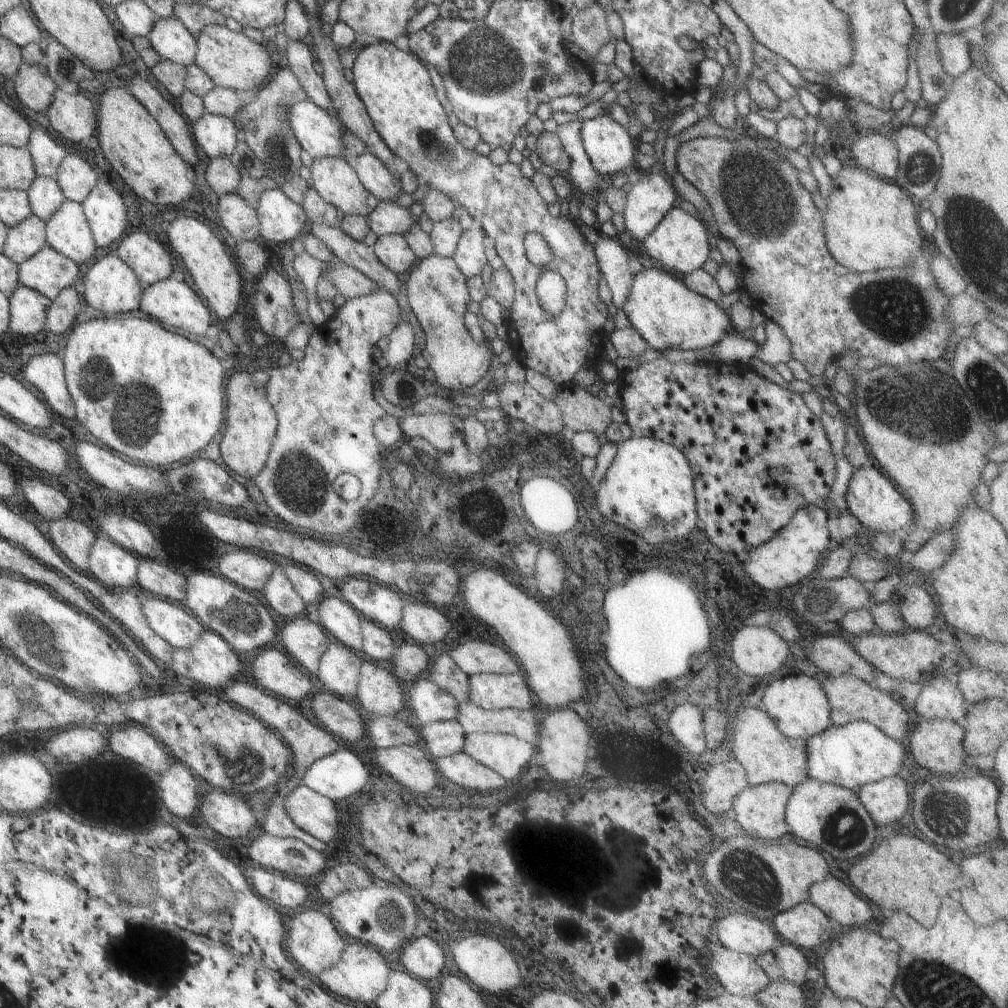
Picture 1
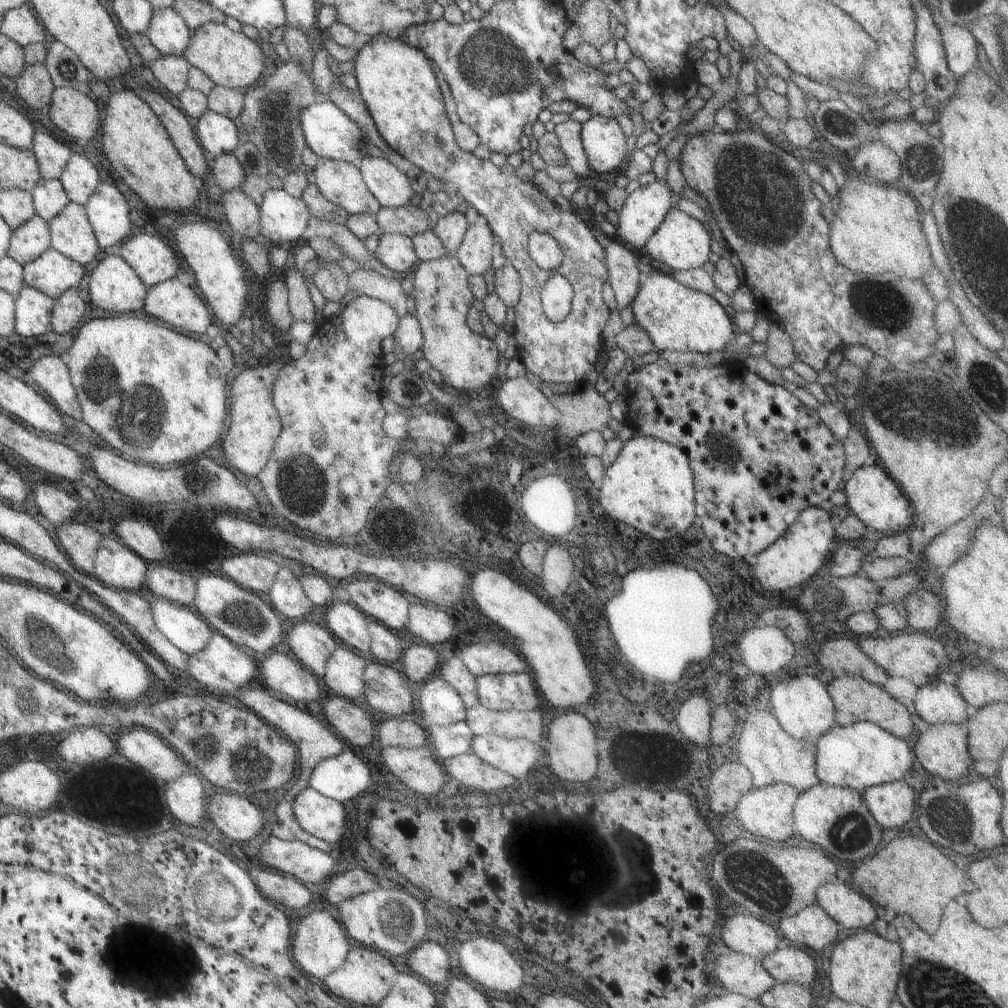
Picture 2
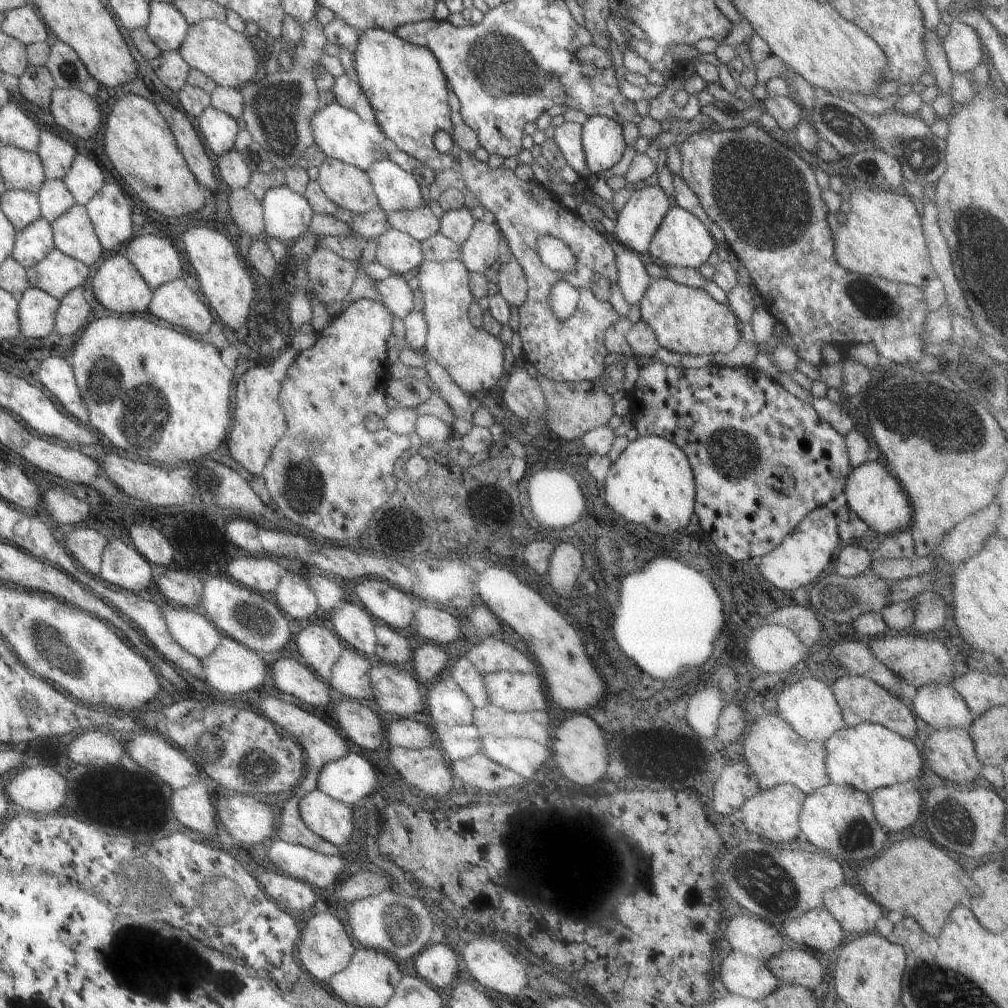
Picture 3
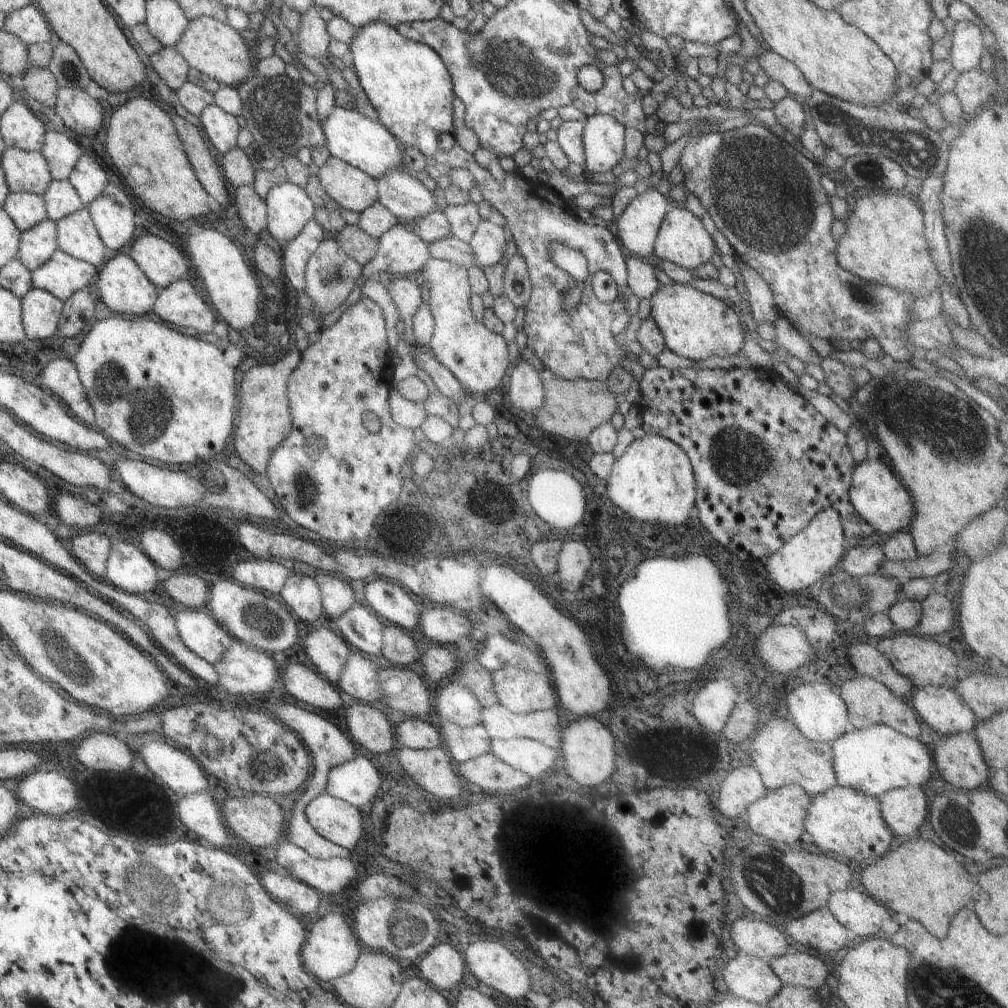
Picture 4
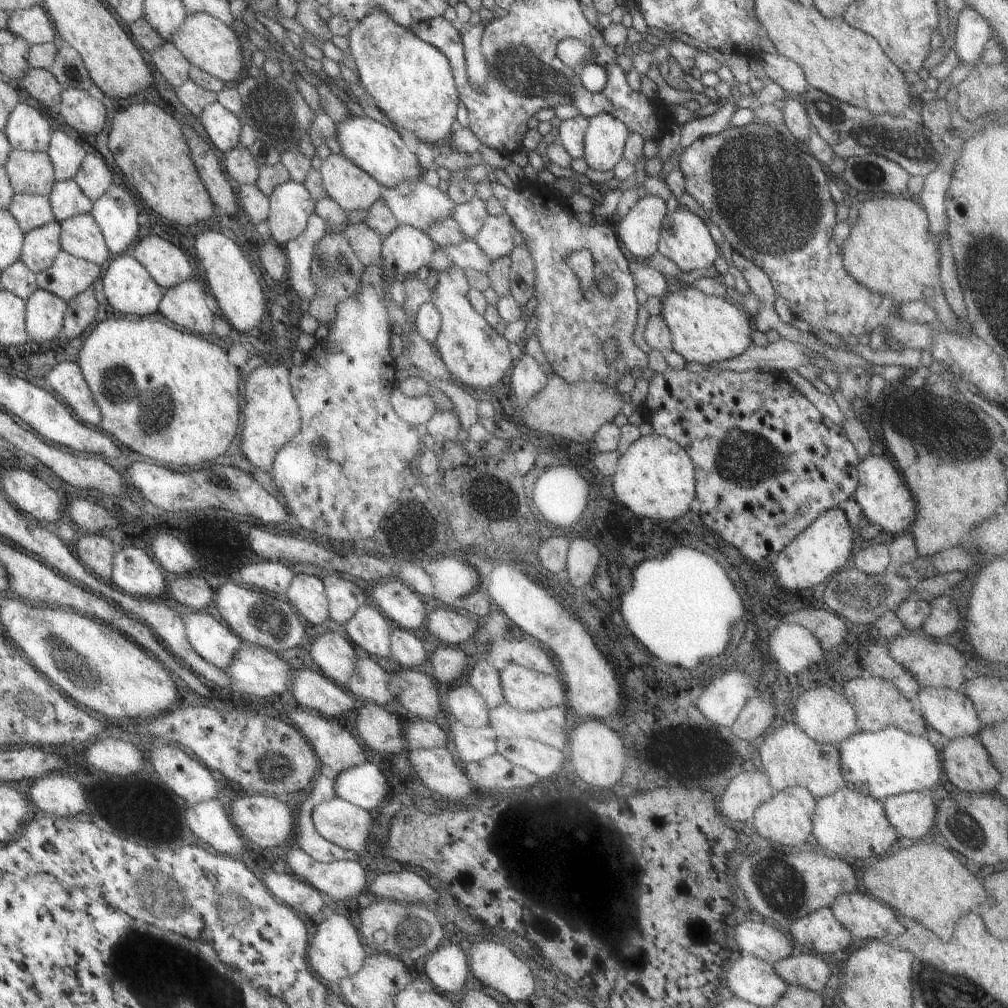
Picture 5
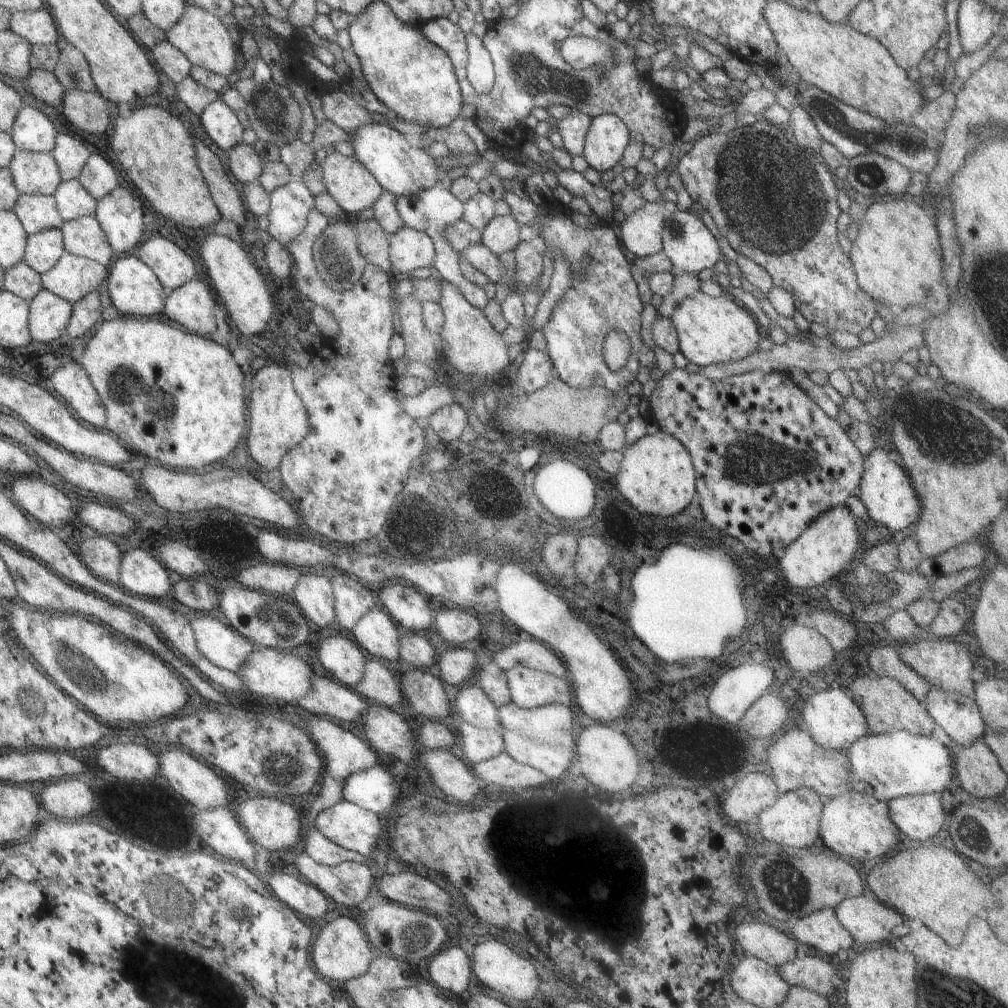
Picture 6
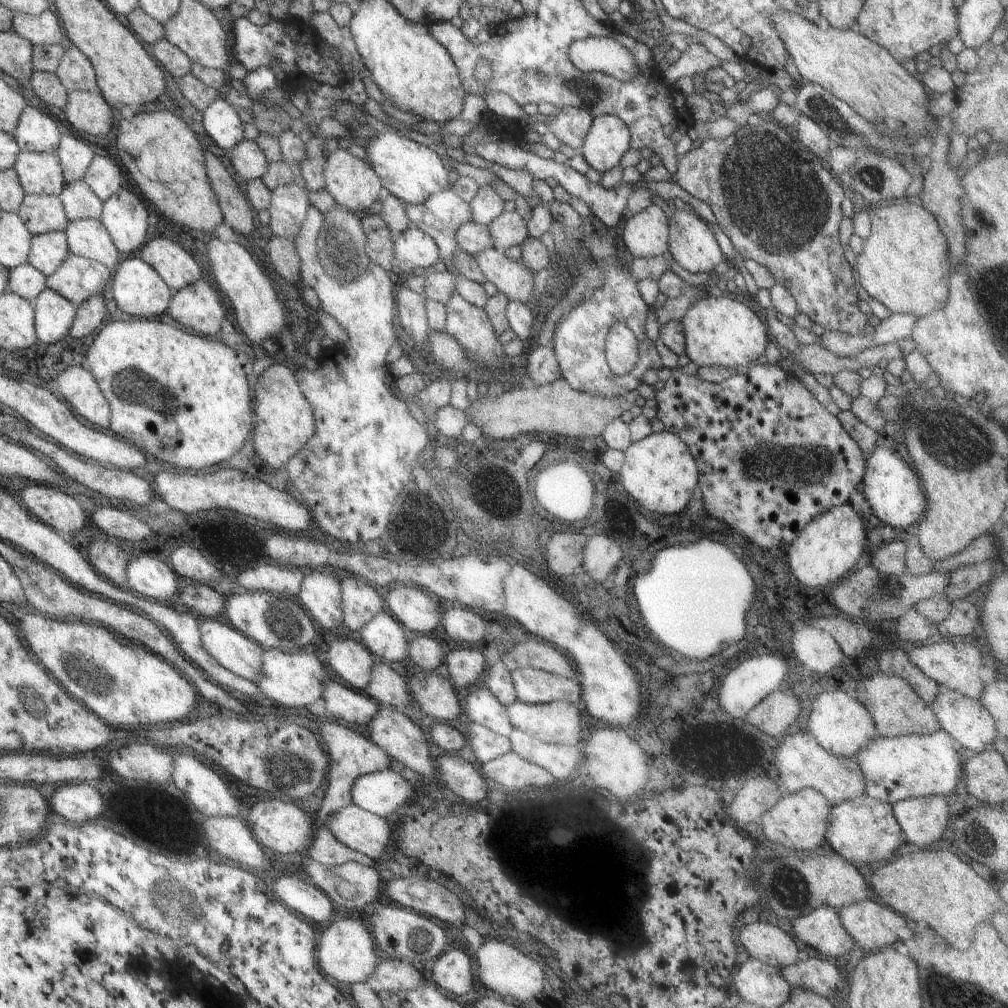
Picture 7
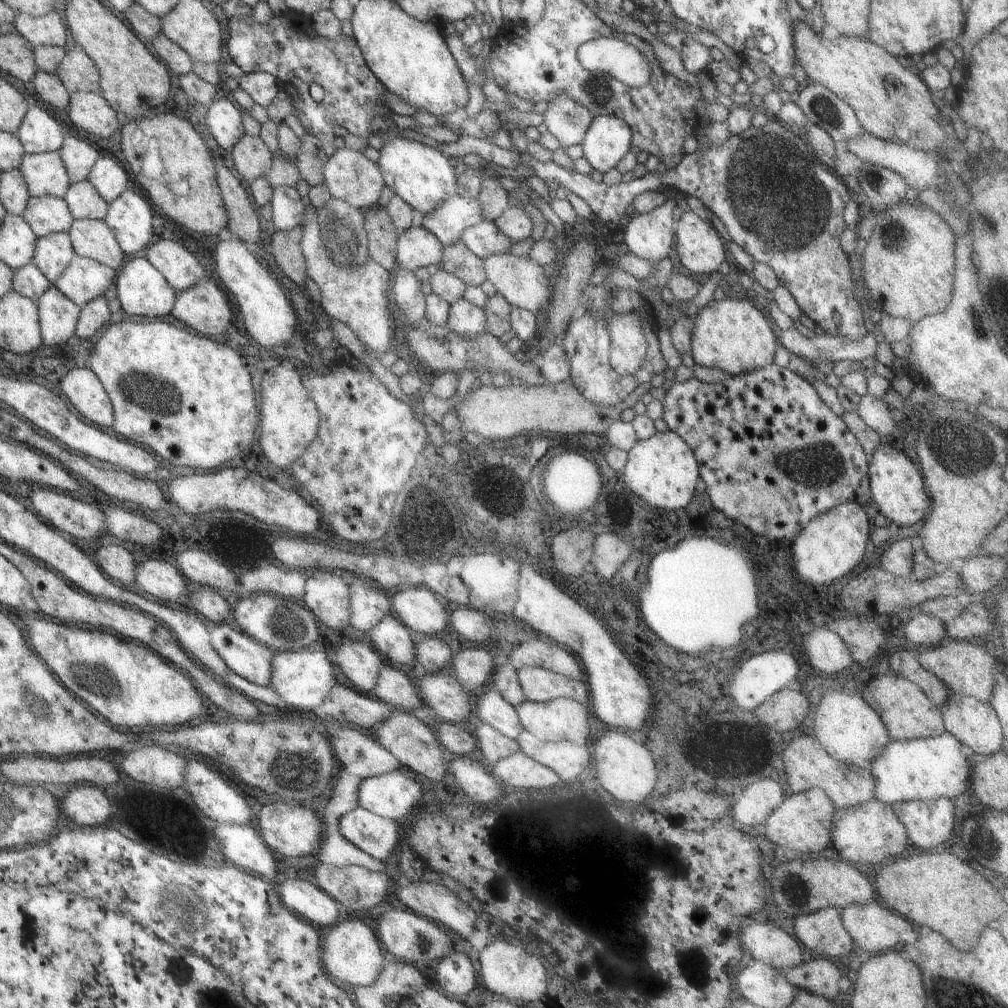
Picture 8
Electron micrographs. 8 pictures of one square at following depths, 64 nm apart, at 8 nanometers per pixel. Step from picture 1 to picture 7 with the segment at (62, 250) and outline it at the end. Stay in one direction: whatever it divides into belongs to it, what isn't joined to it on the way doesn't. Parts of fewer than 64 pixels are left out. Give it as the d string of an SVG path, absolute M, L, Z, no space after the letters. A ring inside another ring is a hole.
M73 219L62 231L69 253L100 262L111 271L116 269L118 250L99 219Z

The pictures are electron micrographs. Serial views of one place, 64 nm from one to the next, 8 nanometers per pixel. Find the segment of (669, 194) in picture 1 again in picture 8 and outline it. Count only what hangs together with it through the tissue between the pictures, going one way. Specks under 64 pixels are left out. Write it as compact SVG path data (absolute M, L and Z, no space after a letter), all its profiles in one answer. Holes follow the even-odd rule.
M668 198L661 206L630 218L623 230L625 251L655 263L667 258L673 244L676 221L671 214L675 206Z

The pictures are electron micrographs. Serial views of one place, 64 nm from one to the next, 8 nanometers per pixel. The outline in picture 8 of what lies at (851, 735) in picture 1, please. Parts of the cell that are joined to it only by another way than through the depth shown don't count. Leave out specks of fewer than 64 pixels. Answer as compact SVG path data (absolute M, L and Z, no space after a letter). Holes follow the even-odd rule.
M947 731L938 737L909 739L906 741L891 740L883 746L867 770L875 781L875 800L891 806L892 804L911 799L951 799L961 796L965 786L969 785L972 759L961 750L961 743Z

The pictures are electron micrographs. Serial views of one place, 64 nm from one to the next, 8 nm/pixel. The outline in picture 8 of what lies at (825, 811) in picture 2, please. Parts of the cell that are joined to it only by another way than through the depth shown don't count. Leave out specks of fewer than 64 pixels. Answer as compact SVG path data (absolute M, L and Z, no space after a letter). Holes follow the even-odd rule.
M874 798L854 807L835 809L832 816L831 844L841 859L851 864L884 864L894 860L911 845L905 827L893 809Z

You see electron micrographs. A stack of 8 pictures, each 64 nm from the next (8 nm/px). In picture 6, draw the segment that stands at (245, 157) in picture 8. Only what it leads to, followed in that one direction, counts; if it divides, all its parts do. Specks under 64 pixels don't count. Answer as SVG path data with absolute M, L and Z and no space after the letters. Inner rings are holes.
M243 142L237 143L225 153L227 156L227 170L239 182L251 182L261 174L264 162L255 153L252 145Z

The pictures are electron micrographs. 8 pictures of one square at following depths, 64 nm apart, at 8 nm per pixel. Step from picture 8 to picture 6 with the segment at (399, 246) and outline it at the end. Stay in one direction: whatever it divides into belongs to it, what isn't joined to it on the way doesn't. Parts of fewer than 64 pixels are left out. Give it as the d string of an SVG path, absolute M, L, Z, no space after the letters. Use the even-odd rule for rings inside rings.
M401 227L390 234L388 259L393 279L408 276L411 270L430 267L434 257L432 240L424 233L411 227Z

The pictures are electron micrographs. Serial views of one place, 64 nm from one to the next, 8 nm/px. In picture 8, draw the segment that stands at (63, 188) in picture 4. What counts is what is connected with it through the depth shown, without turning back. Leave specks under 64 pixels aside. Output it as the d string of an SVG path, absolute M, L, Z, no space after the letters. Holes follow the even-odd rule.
M87 180L71 183L62 199L74 219L101 221L108 205Z

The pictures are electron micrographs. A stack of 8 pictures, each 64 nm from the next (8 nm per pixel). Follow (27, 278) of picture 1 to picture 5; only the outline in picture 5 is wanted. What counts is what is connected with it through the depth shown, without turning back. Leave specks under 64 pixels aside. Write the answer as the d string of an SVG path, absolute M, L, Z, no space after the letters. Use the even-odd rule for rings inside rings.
M59 251L47 268L34 273L39 289L46 290L65 302L91 287L99 274L99 265L74 257L65 251Z

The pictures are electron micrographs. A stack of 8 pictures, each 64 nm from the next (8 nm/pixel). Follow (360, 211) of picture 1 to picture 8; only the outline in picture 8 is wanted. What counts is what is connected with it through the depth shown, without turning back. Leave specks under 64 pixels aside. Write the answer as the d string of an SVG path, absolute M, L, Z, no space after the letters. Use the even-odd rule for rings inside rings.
M345 147L336 149L332 156L326 158L322 167L322 184L333 199L362 211L376 204L384 187L381 172L375 162L365 158L361 151Z

